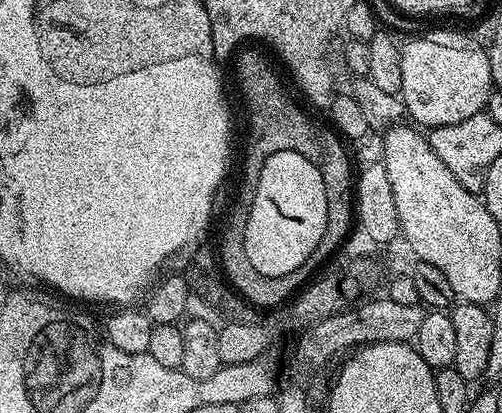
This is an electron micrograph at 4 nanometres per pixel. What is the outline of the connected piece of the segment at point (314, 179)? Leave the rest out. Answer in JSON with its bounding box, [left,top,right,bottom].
[245,152,327,276]

